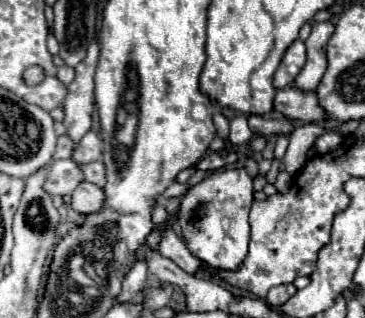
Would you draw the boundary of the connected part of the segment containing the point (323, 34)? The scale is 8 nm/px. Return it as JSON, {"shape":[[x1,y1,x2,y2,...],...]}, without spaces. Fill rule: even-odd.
{"shape":[[311,22,311,24,313,24,311,36,305,40,307,62,305,62,303,70,295,76,293,86,297,86,299,90,315,92,315,88,319,86,319,82,327,70,325,46,327,46,327,40,331,38,335,26,331,22]]}

